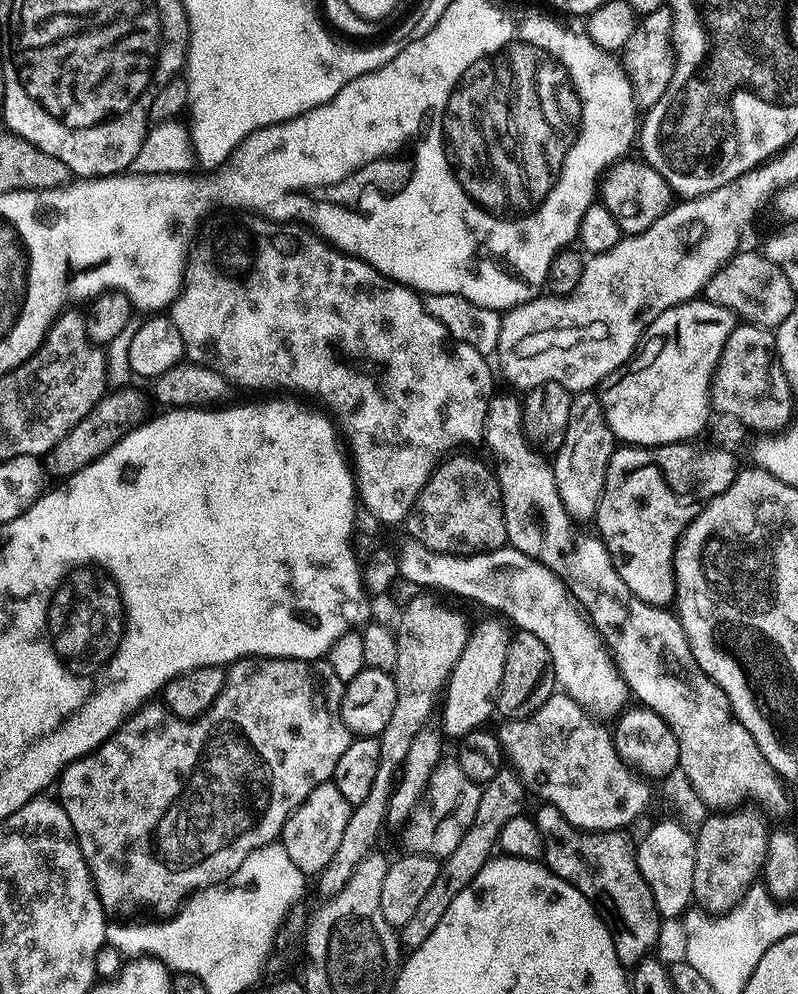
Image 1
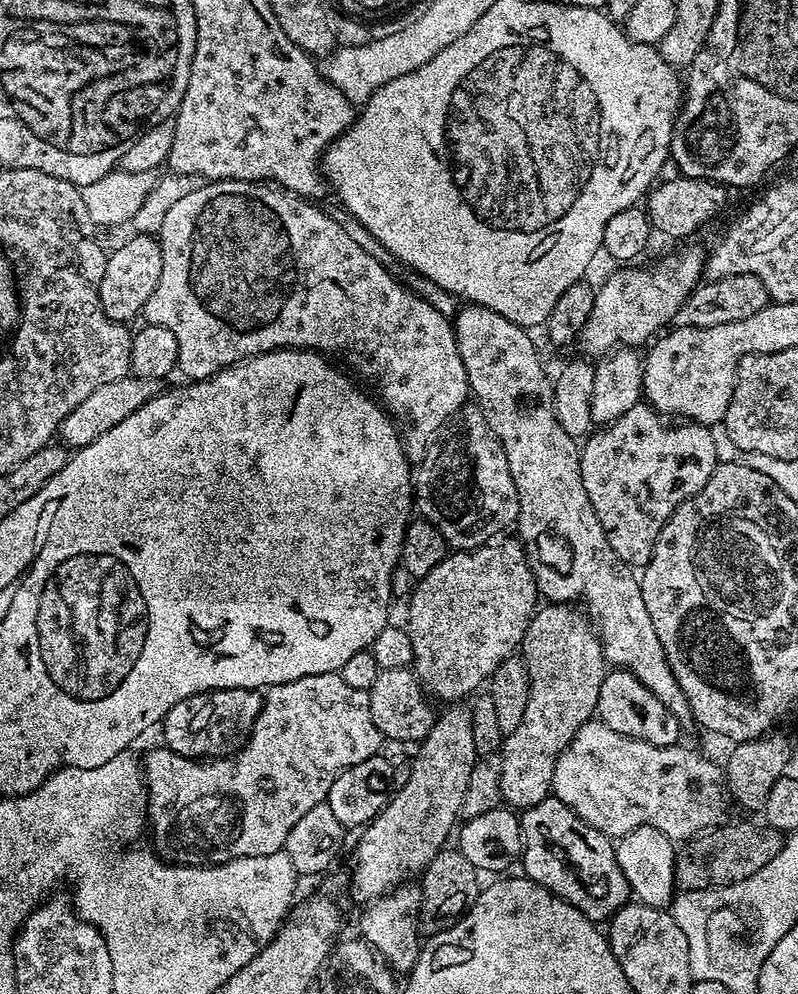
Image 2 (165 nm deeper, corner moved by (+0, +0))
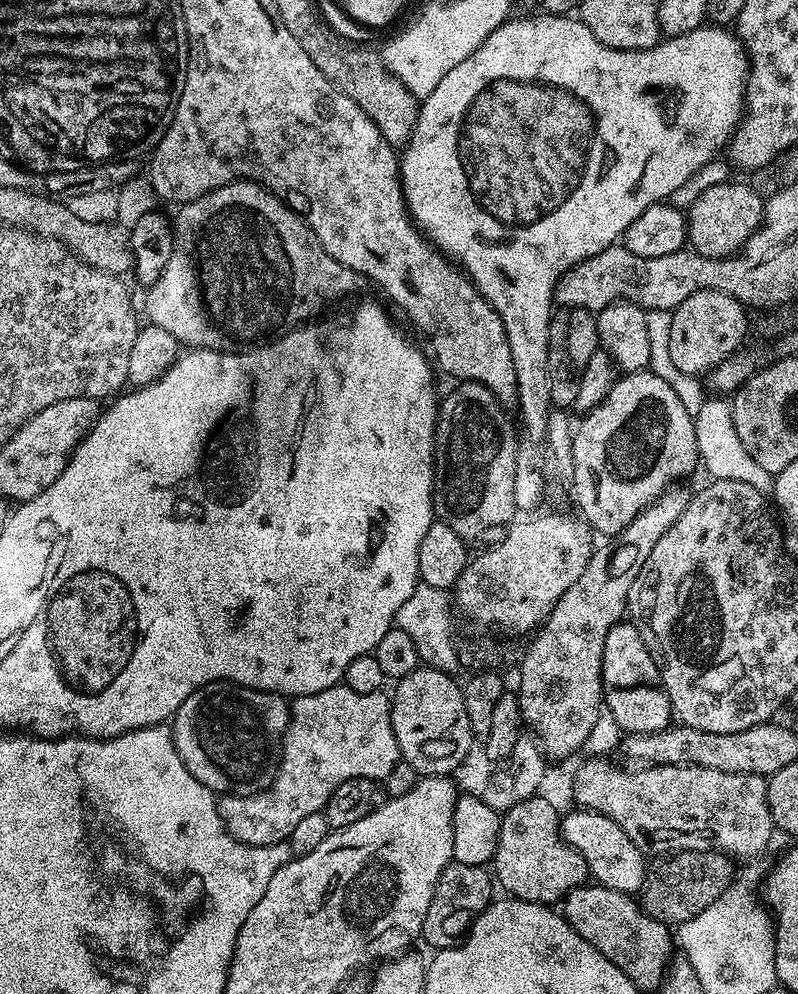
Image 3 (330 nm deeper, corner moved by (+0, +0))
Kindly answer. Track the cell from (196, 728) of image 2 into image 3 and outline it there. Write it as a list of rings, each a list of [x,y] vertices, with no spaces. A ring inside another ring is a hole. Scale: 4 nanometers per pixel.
[[[231,682],[199,688],[170,721],[170,731],[178,754],[198,782],[216,794],[251,794],[262,792],[271,786],[278,771],[278,749],[288,730],[290,704],[279,692],[261,692],[258,688],[246,688]]]

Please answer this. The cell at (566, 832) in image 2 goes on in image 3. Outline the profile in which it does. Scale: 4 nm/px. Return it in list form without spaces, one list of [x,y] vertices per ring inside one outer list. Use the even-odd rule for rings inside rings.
[[[539,794],[503,813],[495,864],[495,879],[499,887],[501,884],[508,888],[509,897],[545,906],[555,905],[555,900],[556,903],[563,901],[568,893],[587,885],[590,880],[588,863],[564,838],[561,813]]]

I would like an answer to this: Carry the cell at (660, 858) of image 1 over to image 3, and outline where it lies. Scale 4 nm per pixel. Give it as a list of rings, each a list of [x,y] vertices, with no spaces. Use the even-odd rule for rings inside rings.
[[[572,810],[563,817],[562,831],[568,844],[577,848],[588,863],[588,871],[597,885],[629,894],[643,889],[646,879],[645,853],[610,817],[587,810]]]

